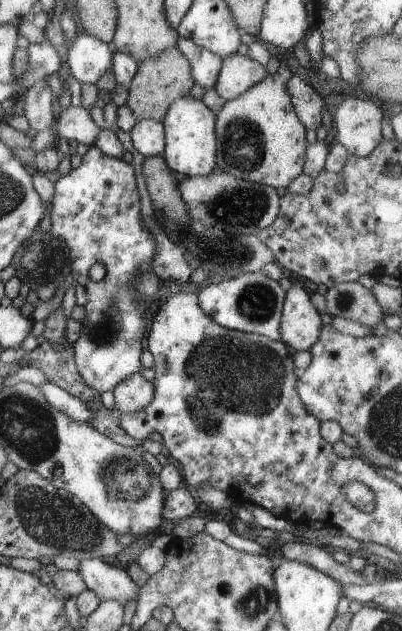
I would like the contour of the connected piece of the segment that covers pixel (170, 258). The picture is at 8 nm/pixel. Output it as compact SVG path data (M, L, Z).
M121 128L115 130L115 135L123 144L123 149L128 150L132 156L132 166L135 169L135 179L137 180L137 190L141 200L141 216L157 243L157 252L149 264L149 270L155 272L163 282L165 280L181 280L187 282L193 274L193 269L186 259L187 250L180 243L173 242L167 238L167 234L155 222L154 208L147 190L145 179L142 174L142 164L145 156L137 152L132 144L131 133L123 132Z

